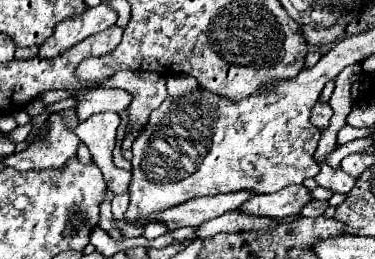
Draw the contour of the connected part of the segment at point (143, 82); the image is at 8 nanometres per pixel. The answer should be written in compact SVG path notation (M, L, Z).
M119 71L106 79L100 87L120 88L133 95L129 104L129 128L141 130L147 124L147 116L165 100L165 76L157 72Z

